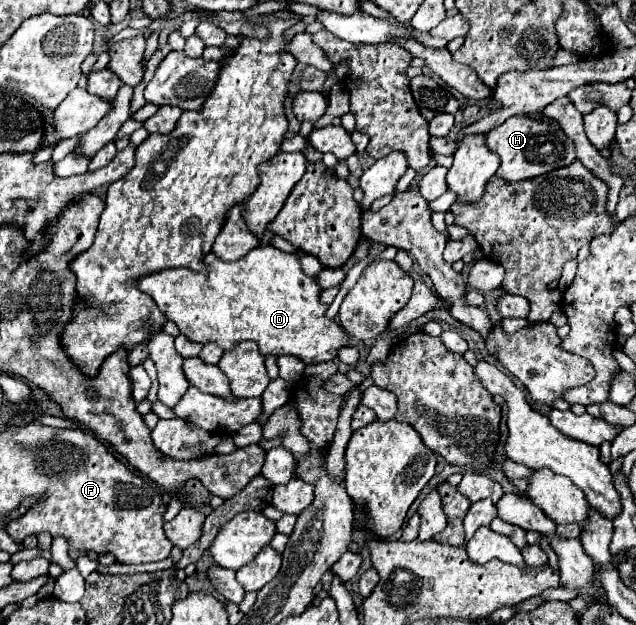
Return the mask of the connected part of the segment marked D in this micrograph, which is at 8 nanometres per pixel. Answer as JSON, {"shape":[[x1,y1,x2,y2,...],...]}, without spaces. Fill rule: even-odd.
{"shape":[[258,245,246,257,226,263,214,253,208,255,208,271,192,269,166,269,160,273,146,275,138,281,138,289,150,295,158,309,178,325,180,333,196,343,216,343,220,349,228,351,238,341,252,339,262,349,262,355,294,355,304,363,332,361,338,357,338,351,348,345,346,331,326,317,328,305,320,303,322,287,316,277,310,277,302,271,296,255,288,255,272,245]]}

